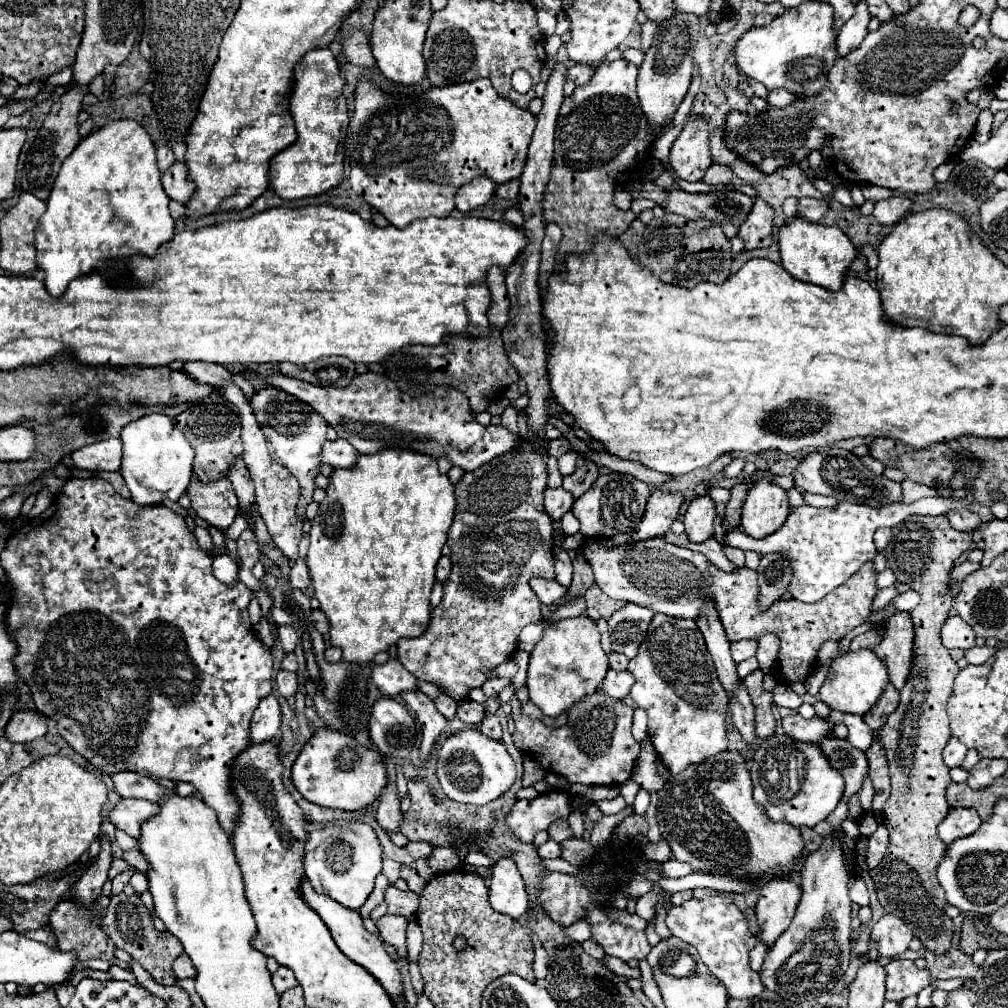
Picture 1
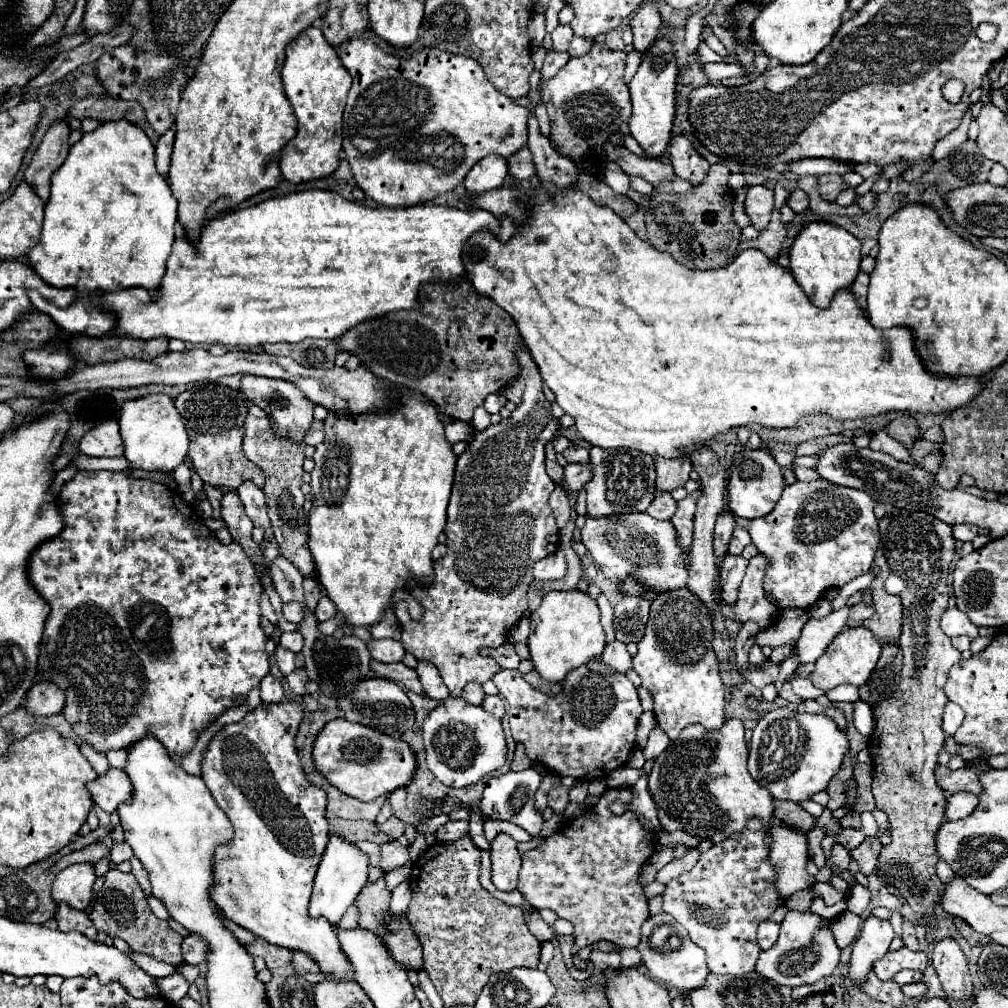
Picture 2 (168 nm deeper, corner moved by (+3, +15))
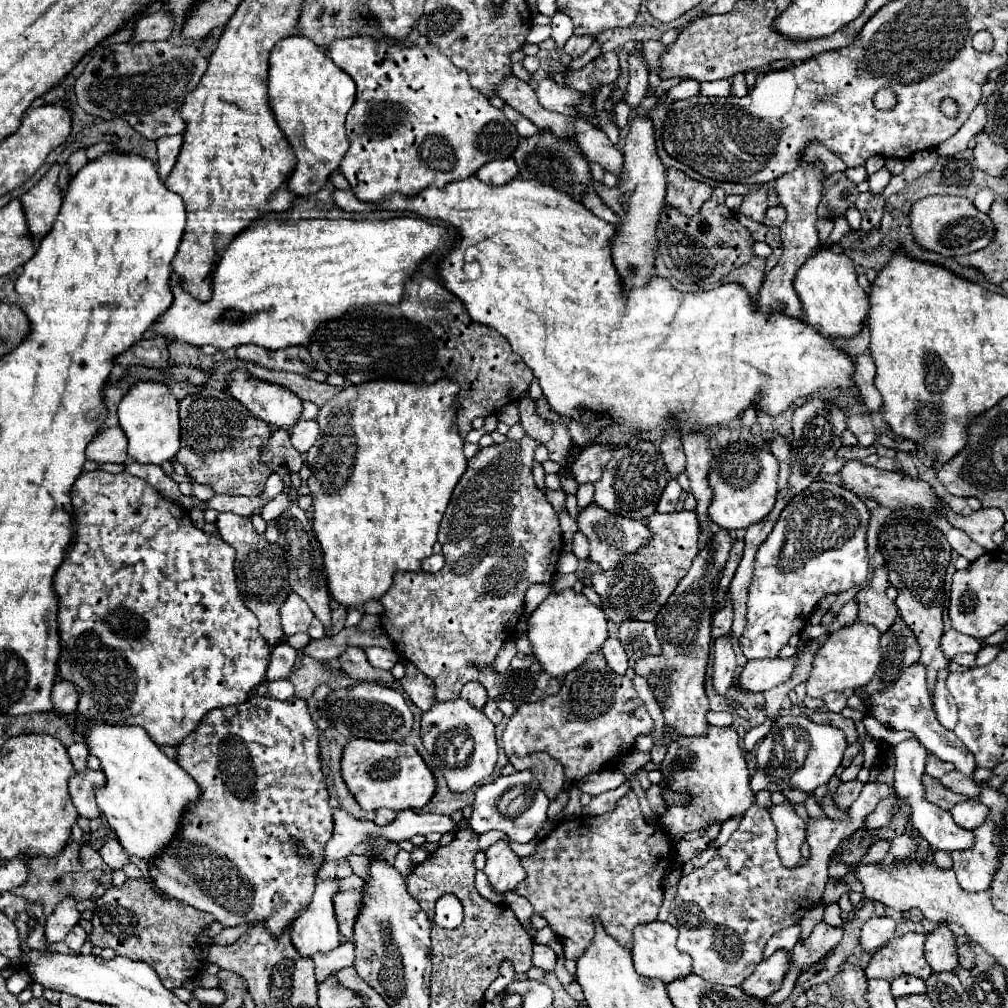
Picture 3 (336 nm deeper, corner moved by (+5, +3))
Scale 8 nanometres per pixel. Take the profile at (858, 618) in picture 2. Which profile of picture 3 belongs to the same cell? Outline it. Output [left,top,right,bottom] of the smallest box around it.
[836,601,858,627]

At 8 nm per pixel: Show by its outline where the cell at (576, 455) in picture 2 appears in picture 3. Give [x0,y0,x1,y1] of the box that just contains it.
[536,397,580,465]

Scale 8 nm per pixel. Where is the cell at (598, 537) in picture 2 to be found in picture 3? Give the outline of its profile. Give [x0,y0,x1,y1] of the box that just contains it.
[576,505,652,571]

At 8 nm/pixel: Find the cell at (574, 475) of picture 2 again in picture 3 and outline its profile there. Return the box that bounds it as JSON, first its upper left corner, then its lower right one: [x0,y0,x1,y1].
[570,445,612,485]

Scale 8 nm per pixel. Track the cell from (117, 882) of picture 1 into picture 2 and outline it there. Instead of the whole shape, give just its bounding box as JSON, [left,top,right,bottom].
[110,841,134,865]

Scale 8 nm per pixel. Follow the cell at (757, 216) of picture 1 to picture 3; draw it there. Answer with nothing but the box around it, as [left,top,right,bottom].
[740,185,768,223]

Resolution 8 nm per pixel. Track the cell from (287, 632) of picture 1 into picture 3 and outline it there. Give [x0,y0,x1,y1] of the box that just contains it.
[280,593,312,635]

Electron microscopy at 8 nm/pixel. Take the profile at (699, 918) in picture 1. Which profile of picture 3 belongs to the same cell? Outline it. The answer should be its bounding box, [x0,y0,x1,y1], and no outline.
[668,783,892,985]

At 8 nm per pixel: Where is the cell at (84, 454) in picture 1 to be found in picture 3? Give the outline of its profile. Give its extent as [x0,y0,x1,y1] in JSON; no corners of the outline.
[86,427,126,463]

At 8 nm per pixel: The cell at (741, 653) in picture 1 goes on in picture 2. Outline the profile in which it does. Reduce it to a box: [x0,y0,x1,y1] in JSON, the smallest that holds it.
[756,609,808,647]

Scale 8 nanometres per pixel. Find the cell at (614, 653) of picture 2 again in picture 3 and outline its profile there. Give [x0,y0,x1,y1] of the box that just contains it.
[602,637,628,675]

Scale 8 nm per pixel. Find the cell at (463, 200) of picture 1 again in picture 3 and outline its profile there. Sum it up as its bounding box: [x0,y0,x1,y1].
[476,159,518,185]

